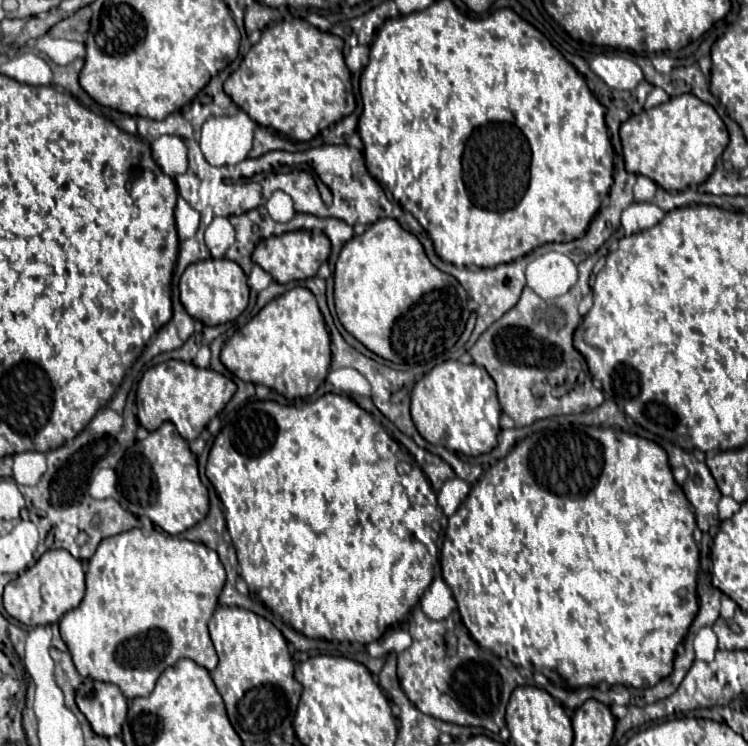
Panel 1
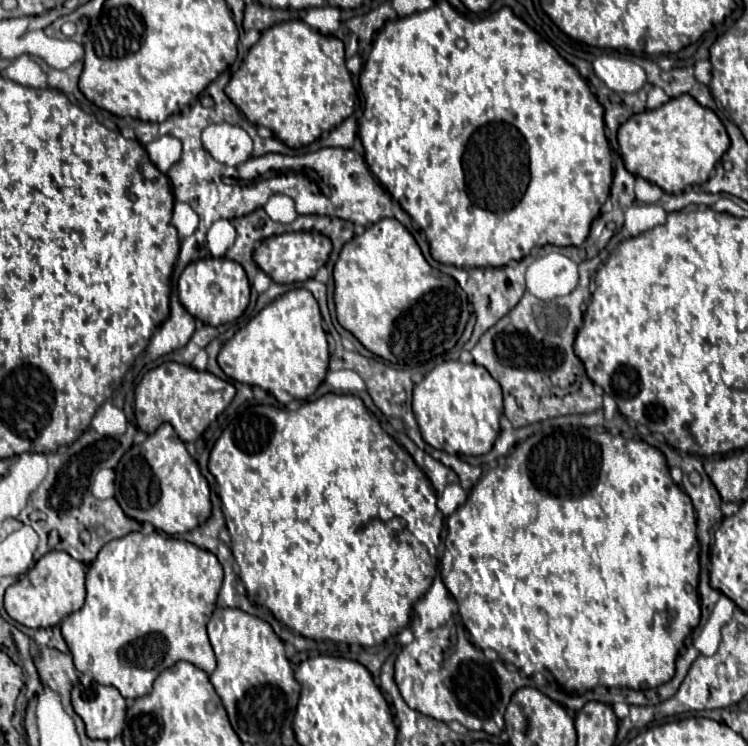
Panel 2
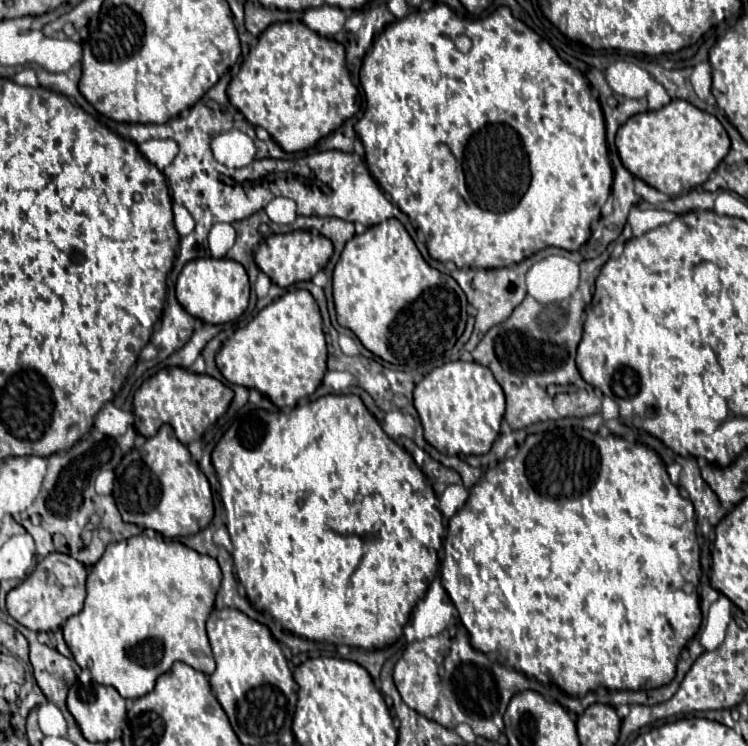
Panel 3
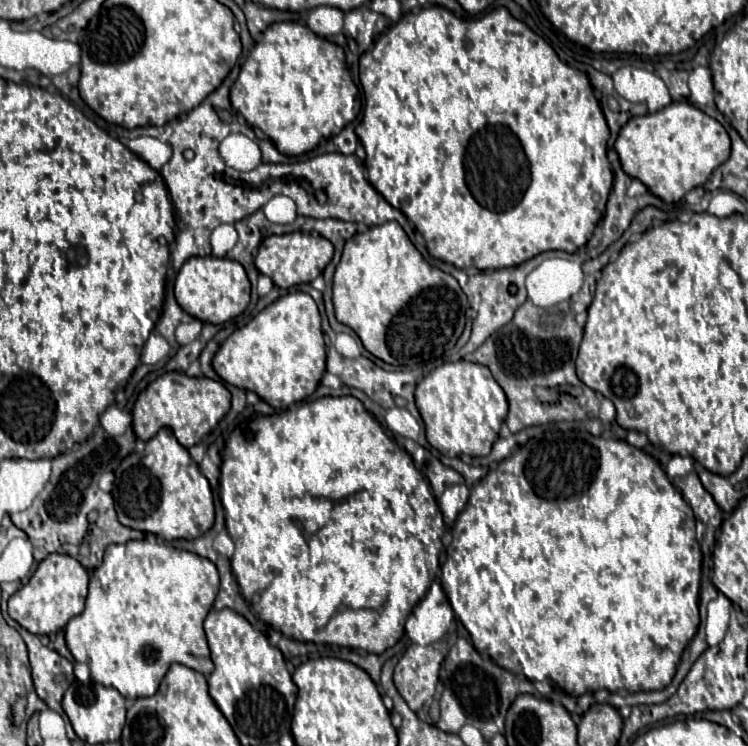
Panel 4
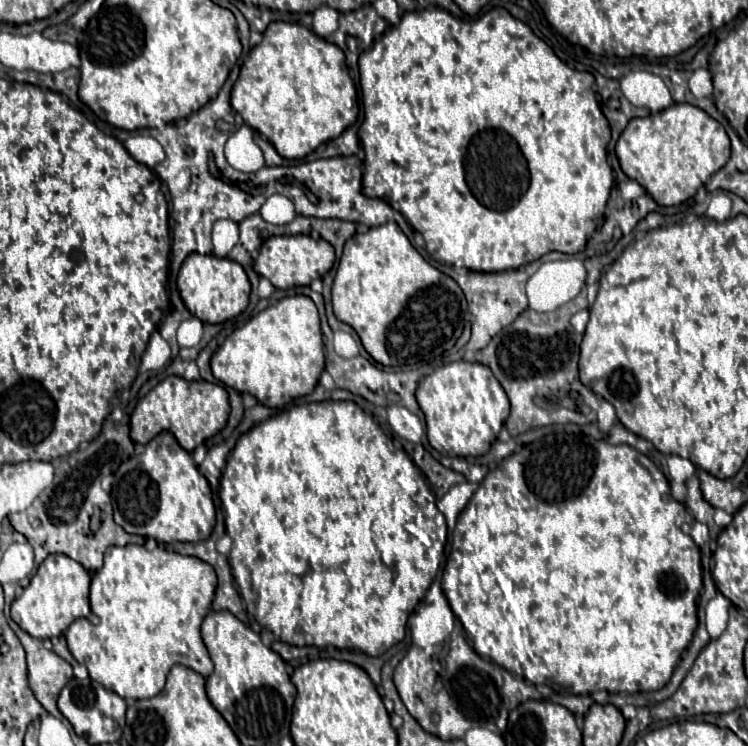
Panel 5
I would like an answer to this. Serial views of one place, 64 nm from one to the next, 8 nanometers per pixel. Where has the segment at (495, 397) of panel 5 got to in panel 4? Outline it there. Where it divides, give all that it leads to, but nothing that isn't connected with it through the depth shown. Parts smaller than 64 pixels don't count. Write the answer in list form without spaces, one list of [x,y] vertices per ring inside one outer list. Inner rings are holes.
[[[448,362],[432,370],[422,382],[416,386],[416,406],[426,426],[426,440],[430,446],[434,446],[444,456],[488,456],[494,440],[498,438],[498,430],[508,414],[508,400],[504,390],[498,386],[498,382],[492,378],[490,370],[476,362]]]

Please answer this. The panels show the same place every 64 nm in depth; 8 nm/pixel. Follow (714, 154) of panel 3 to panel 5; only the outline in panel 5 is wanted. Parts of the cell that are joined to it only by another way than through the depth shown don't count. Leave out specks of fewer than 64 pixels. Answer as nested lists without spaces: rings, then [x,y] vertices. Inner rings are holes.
[[[672,104],[664,112],[632,118],[616,142],[616,156],[628,178],[634,178],[660,206],[678,206],[692,198],[730,158],[730,140],[720,122],[692,104]]]

